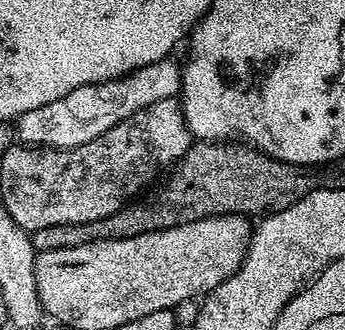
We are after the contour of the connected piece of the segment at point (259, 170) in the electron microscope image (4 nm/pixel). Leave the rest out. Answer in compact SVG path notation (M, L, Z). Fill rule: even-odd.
M197 140L155 188L114 211L114 215L106 215L106 219L94 219L94 223L70 223L40 229L31 234L32 245L38 251L74 247L106 239L130 239L134 235L146 235L150 231L169 229L182 223L194 223L198 219L223 213L277 213L306 196L306 183L306 180L302 180L300 184L295 183L291 165L262 153L255 147L244 143Z

